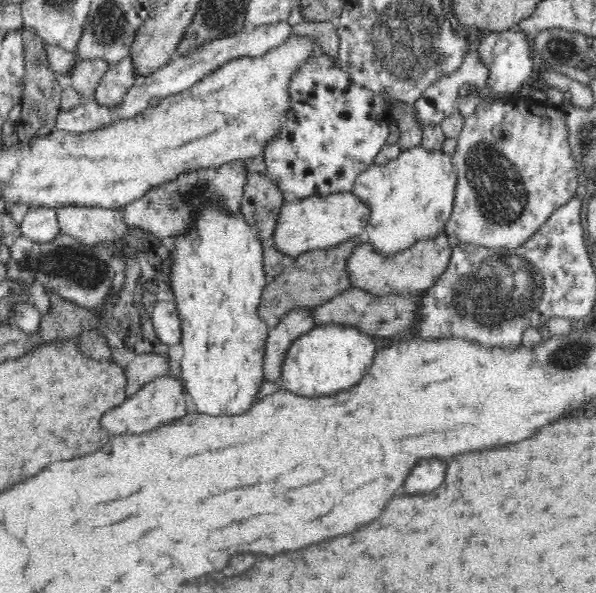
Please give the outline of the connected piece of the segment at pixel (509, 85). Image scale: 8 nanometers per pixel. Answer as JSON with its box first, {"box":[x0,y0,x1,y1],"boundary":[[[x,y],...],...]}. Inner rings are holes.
{"box":[478,28,536,93],"boundary":[[[520,28],[509,29],[500,34],[486,34],[480,44],[478,53],[482,55],[482,61],[490,68],[490,80],[487,88],[494,93],[513,93],[520,86],[524,86],[530,76],[536,72],[536,45],[534,35]]]}

